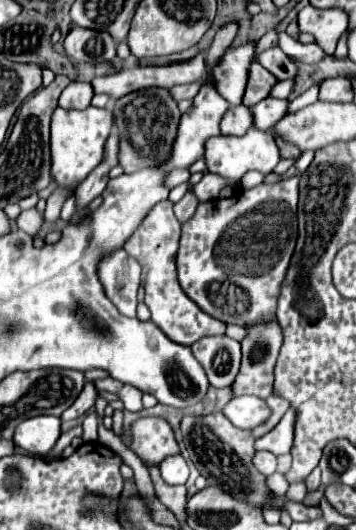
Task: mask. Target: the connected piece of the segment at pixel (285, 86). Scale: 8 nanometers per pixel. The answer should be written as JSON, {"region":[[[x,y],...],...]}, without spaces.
{"region":[[[290,79],[290,81],[280,81],[280,83],[276,83],[276,85],[272,87],[270,97],[276,97],[276,99],[286,99],[286,97],[290,95],[292,87],[294,87],[294,81],[292,81],[292,79]]]}

